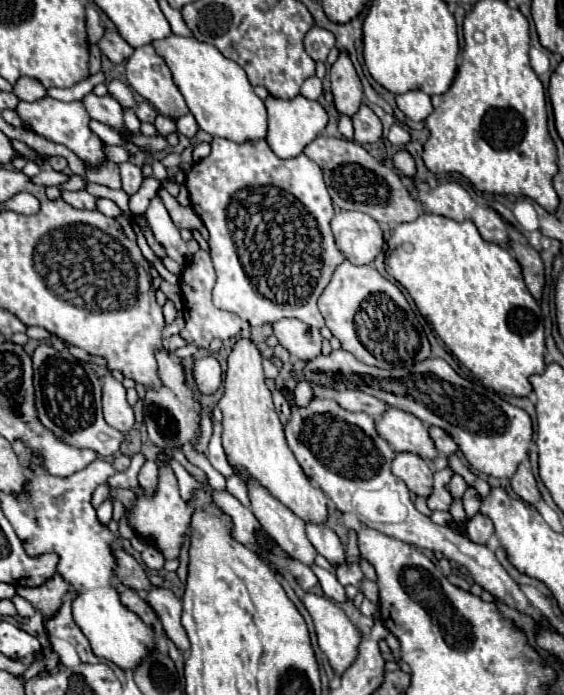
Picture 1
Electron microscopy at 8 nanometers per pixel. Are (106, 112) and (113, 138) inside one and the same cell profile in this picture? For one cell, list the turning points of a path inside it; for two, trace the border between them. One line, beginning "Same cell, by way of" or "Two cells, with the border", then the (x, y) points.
Two cells, with the border (92, 120), (102, 122), (103, 124), (110, 126), (111, 128), (113, 128), (113, 130), (119, 132), (119, 134), (124, 139)

